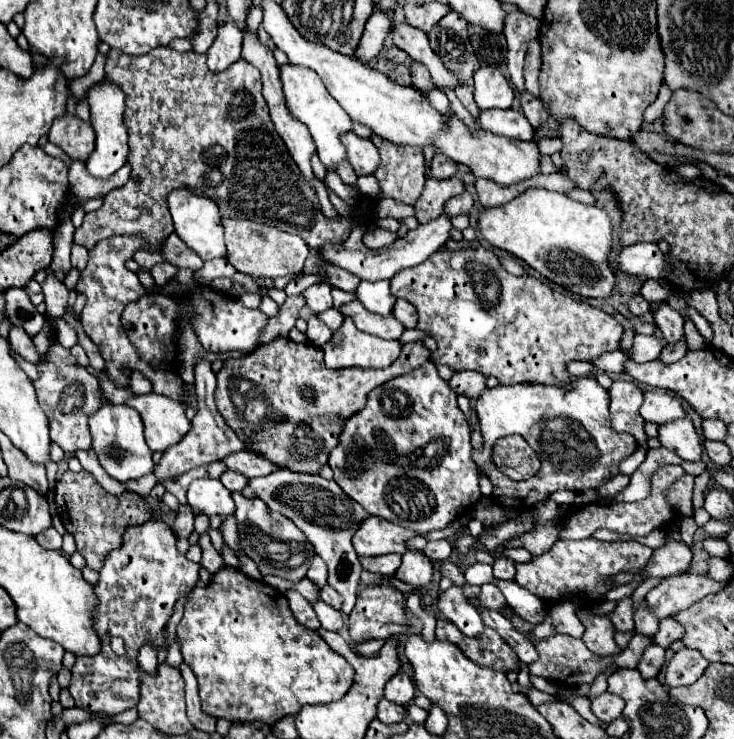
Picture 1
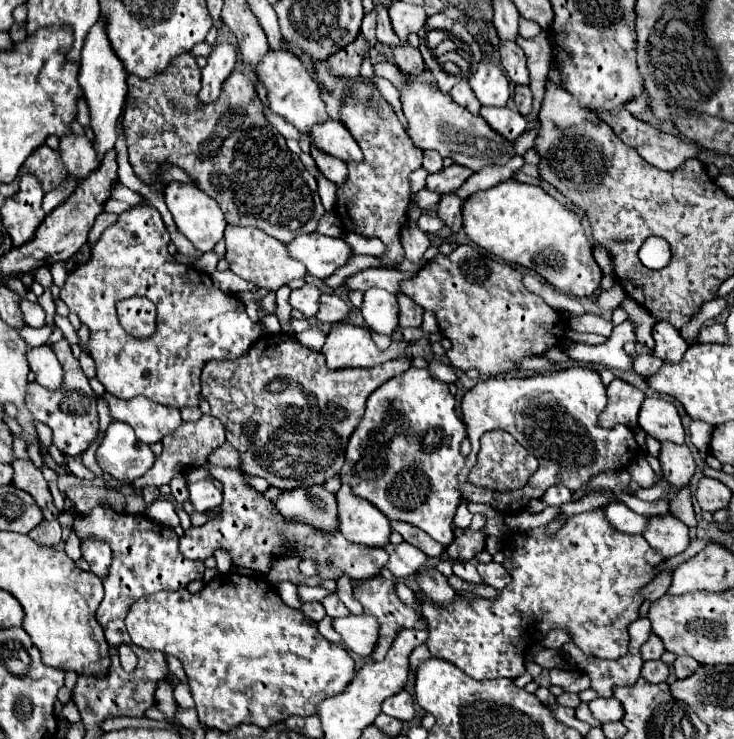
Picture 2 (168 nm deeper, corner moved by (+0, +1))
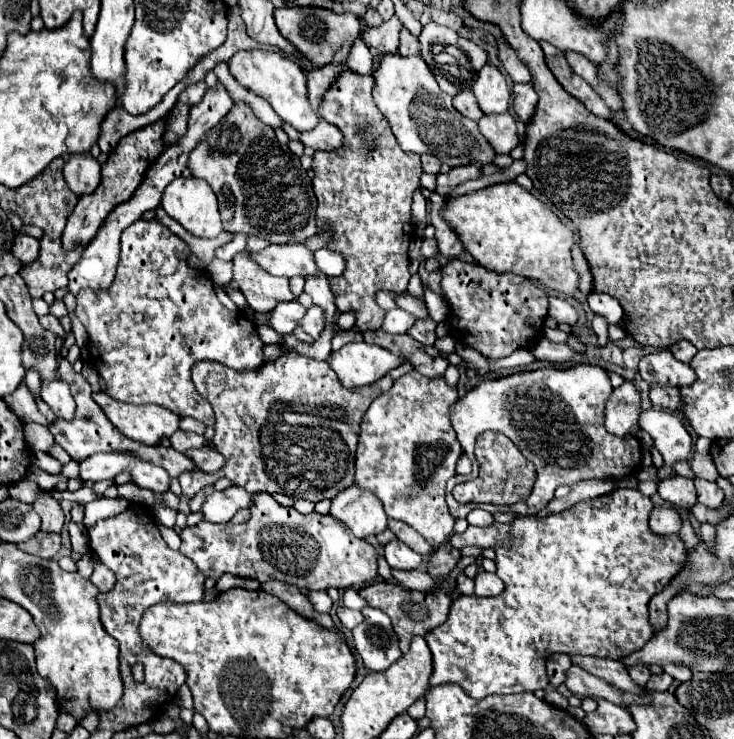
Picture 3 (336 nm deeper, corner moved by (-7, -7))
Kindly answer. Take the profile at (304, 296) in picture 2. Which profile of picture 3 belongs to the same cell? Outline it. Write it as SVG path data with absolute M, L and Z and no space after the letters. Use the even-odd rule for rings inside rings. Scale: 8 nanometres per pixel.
M297 300L279 302L279 306L275 310L271 310L269 326L279 334L289 334L299 326L299 322L305 316L305 312L307 312L307 308L303 304L299 304Z

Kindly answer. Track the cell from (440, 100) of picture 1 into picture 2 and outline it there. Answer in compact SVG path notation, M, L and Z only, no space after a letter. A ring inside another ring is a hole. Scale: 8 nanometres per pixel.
M378 62L378 64L374 64L374 74L378 78L388 78L398 88L404 86L404 78L400 76L400 70L394 64L390 64L390 62Z

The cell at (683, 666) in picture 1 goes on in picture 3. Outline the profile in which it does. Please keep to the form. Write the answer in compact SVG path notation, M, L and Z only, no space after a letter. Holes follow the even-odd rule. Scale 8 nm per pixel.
M667 666L665 668L665 672L667 674L671 674L675 680L679 680L679 682L687 682L687 680L691 680L691 670L687 670L685 666Z

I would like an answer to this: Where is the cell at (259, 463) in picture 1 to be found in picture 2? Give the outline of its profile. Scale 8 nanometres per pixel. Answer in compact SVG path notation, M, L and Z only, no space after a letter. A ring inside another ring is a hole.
M228 442L224 446L218 446L208 456L208 462L216 466L224 466L224 468L240 468L240 456L232 446L228 446Z

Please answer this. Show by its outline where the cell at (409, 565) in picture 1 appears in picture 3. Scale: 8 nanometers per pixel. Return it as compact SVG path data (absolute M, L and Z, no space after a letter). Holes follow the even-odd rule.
M393 540L385 546L385 560L391 568L395 570L417 570L423 562L423 556L419 556L417 552L413 552L407 544Z

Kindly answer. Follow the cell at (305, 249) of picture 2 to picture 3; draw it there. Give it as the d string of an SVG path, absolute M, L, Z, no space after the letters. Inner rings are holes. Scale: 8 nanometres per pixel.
M271 244L253 256L267 272L271 272L275 276L307 278L307 276L319 274L315 256L305 244L283 244L283 246Z

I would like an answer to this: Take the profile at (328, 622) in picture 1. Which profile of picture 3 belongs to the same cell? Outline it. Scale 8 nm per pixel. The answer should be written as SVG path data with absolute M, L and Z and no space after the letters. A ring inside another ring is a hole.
M367 608L363 616L365 620L353 628L353 646L369 670L383 672L401 658L397 636L385 612Z

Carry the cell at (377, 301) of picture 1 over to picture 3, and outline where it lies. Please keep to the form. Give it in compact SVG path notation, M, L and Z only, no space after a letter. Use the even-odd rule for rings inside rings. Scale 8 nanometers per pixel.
M393 308L385 314L381 330L387 332L387 334L405 334L413 326L413 322L415 322L413 314L407 314L399 308Z

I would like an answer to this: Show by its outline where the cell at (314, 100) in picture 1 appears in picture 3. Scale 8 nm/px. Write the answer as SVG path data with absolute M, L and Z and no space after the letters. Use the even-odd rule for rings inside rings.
M241 50L229 60L229 72L237 78L241 86L265 98L281 116L281 120L291 124L295 130L309 132L319 124L321 116L317 114L317 110L313 110L307 98L307 76L295 62L265 50Z

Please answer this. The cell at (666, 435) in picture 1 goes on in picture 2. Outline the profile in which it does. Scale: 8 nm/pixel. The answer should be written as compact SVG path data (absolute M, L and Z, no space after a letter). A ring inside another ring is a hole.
M664 442L658 460L662 464L664 480L670 484L670 492L678 492L684 486L688 486L688 482L696 470L696 464L694 464L694 456L686 444L678 446L672 442Z

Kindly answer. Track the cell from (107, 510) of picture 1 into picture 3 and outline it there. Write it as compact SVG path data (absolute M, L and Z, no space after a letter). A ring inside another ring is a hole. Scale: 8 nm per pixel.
M95 562L95 570L91 574L91 582L101 590L101 592L109 592L115 586L115 574L111 570L107 570L107 566L103 562Z

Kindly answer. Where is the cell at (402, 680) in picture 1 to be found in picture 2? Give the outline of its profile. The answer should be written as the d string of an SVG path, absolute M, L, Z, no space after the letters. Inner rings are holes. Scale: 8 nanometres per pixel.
M402 690L398 692L396 696L390 696L384 704L382 704L382 712L396 718L396 720L402 720L402 722L410 722L414 718L414 702L412 702L412 696Z

